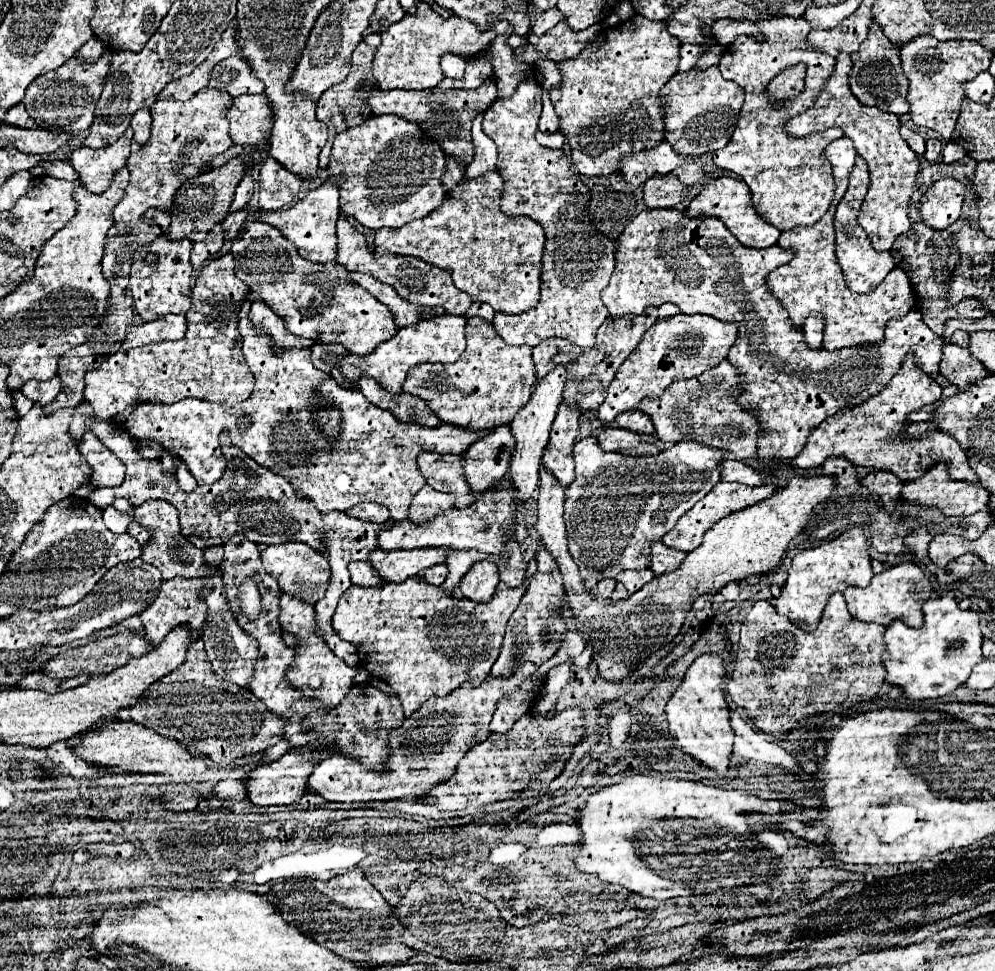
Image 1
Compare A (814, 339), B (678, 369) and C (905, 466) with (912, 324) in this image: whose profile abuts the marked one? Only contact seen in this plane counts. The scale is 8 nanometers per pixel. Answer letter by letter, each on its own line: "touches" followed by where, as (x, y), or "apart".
A: touches (806, 343)
B: touches (719, 319)
C: touches (864, 401)

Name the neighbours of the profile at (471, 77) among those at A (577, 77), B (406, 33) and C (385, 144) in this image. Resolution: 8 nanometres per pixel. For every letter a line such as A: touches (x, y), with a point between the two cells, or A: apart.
A: apart
B: touches (475, 55)
C: apart

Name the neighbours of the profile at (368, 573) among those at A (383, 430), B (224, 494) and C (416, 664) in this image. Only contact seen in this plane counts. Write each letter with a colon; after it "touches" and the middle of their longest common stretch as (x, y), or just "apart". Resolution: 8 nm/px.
A: apart
B: touches (349, 570)
C: touches (367, 586)

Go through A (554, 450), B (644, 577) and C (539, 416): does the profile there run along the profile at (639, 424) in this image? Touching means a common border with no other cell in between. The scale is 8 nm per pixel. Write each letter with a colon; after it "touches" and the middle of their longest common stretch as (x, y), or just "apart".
A: apart
B: apart
C: apart

